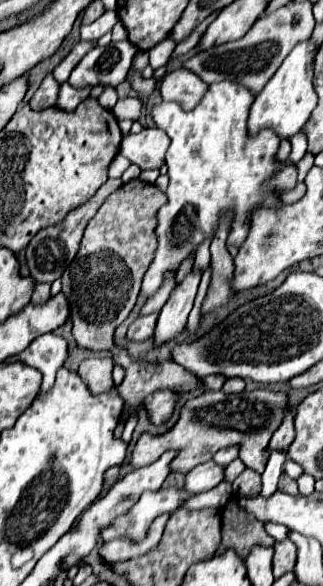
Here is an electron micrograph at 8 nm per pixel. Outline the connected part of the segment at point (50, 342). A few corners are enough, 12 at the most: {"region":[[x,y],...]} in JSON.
{"region":[[35,338],[21,352],[25,364],[43,374],[41,390],[53,388],[57,370],[69,358],[67,340]]}

